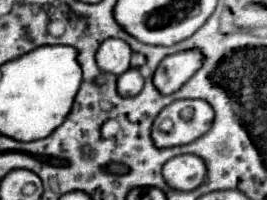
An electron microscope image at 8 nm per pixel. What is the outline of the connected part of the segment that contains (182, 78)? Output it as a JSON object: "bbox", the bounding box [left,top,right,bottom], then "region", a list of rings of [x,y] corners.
{"bbox":[154,52,202,96],"region":[[[178,52],[166,56],[154,74],[154,86],[160,94],[168,96],[176,92],[202,64],[202,56],[198,52]]]}

